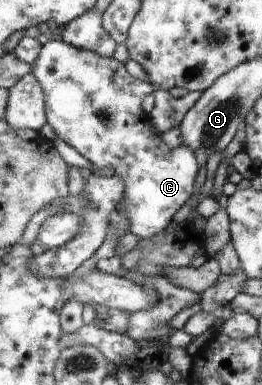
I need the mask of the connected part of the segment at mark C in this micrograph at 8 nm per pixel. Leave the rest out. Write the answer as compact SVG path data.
M50 38L40 48L32 72L45 94L47 124L53 128L58 138L75 148L99 170L113 168L114 174L123 178L123 208L129 218L128 231L141 239L153 238L163 232L175 212L193 196L199 164L189 146L169 148L161 137L151 130L151 115L143 111L143 98L154 91L151 84L131 76L124 63L113 56L99 56L95 52L65 44L63 40Z

